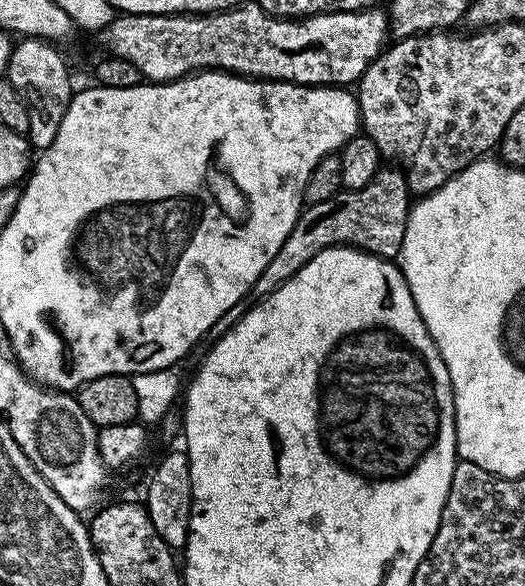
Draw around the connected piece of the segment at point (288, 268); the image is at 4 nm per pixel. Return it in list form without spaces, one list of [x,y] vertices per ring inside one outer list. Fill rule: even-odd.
[[[398,168],[386,169],[379,169],[378,175],[364,184],[364,188],[342,189],[332,196],[332,200],[307,205],[299,214],[292,232],[288,232],[288,240],[280,244],[280,252],[268,260],[268,268],[264,268],[264,272],[260,272],[254,281],[253,297],[258,300],[267,298],[276,292],[276,288],[280,288],[280,284],[296,276],[296,272],[300,272],[300,268],[304,268],[312,256],[333,246],[352,246],[378,258],[397,259],[402,252],[404,232],[410,219],[412,195],[405,173]]]

